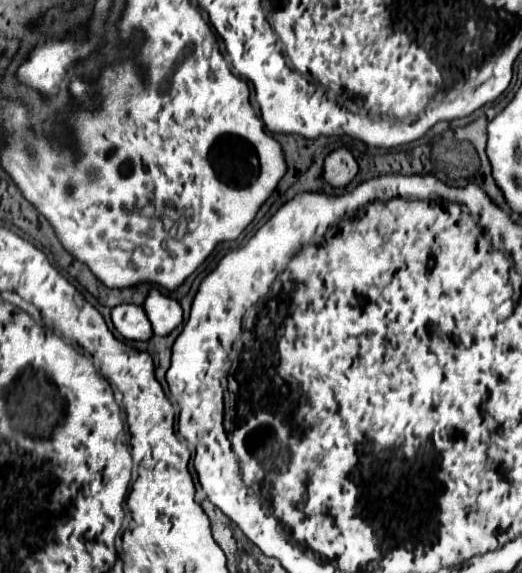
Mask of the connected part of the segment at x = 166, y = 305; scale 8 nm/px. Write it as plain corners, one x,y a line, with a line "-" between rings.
152,290
144,302
144,310
148,320
152,322
154,334
166,336
170,334
180,322
182,322
182,308
180,304
170,298
160,294
158,290

